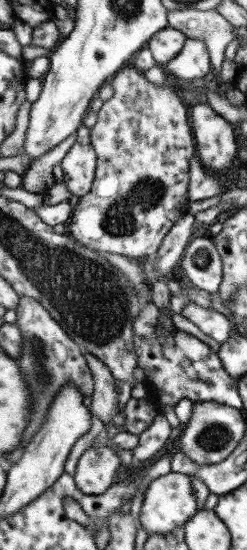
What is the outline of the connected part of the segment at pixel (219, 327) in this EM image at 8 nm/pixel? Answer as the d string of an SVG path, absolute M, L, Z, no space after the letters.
M188 298L187 300L188 303L182 307L180 314L196 325L199 331L209 335L219 345L225 343L225 340L229 338L231 324L227 317L212 308L203 309L203 307L197 307Z

